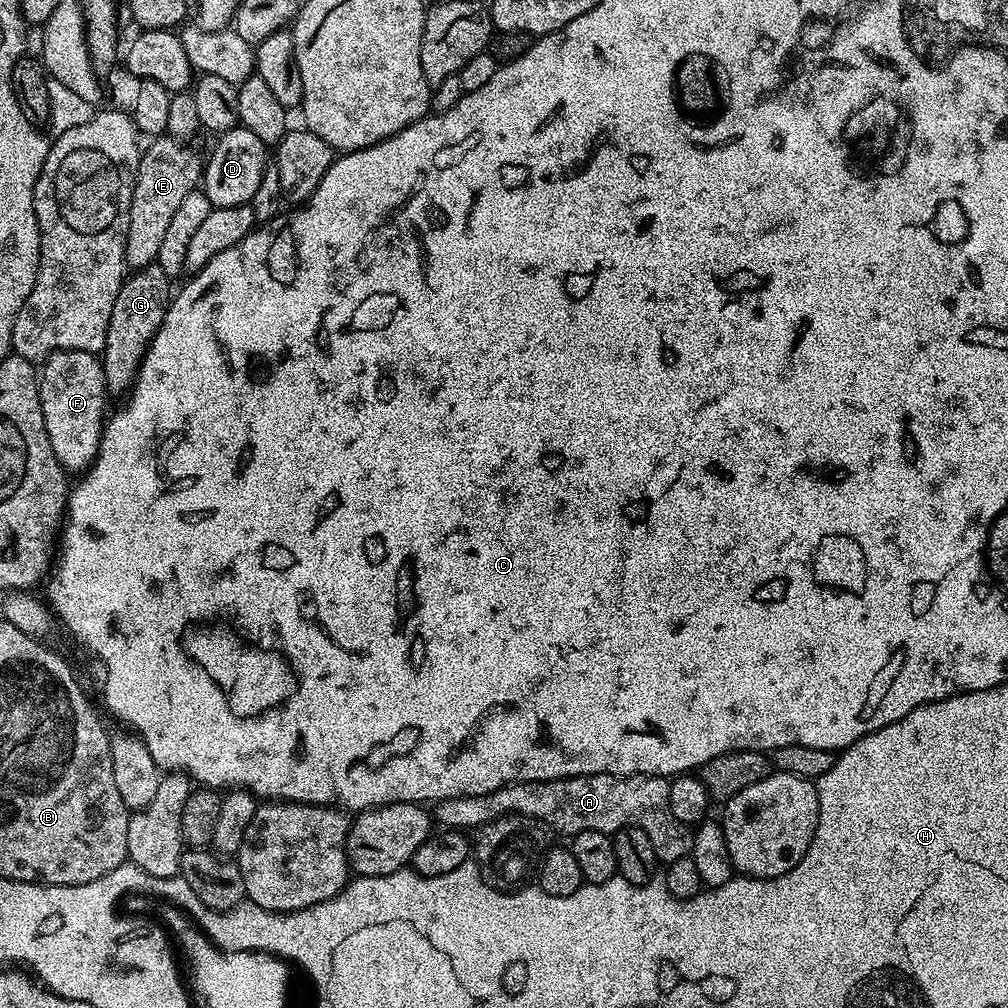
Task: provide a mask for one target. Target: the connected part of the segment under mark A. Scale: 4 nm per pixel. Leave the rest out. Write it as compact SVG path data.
M594 774L593 776L568 776L565 780L535 780L534 782L507 784L505 788L494 790L490 794L463 796L439 801L435 805L434 816L448 830L479 830L483 824L494 822L500 816L529 816L541 820L553 833L565 832L568 838L577 836L586 830L598 830L615 834L620 828L641 828L646 830L650 842L654 842L654 854L661 865L667 866L692 851L691 827L680 824L670 814L668 780L662 776L611 776Z

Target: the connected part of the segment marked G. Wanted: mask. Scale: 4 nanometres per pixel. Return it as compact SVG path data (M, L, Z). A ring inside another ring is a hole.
M158 263L145 268L135 269L125 279L118 290L118 298L114 298L114 310L110 310L110 326L106 330L106 346L102 353L104 365L104 387L109 393L127 393L136 383L136 375L140 372L140 364L148 352L154 334L164 325L168 313L171 288L170 278Z

